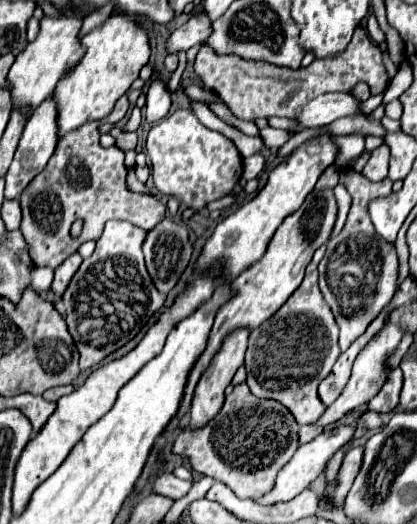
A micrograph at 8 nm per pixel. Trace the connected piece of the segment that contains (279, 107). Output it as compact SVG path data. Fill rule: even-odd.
M362 27L356 29L348 49L340 53L336 59L326 61L312 61L306 69L284 69L272 67L268 63L244 61L236 55L216 55L210 47L202 45L198 53L198 77L204 81L210 91L214 91L224 105L244 121L254 121L256 117L294 117L296 111L312 101L314 97L330 91L350 91L356 83L364 81L370 85L372 95L384 93L388 87L388 73L382 63L380 47L372 43Z

